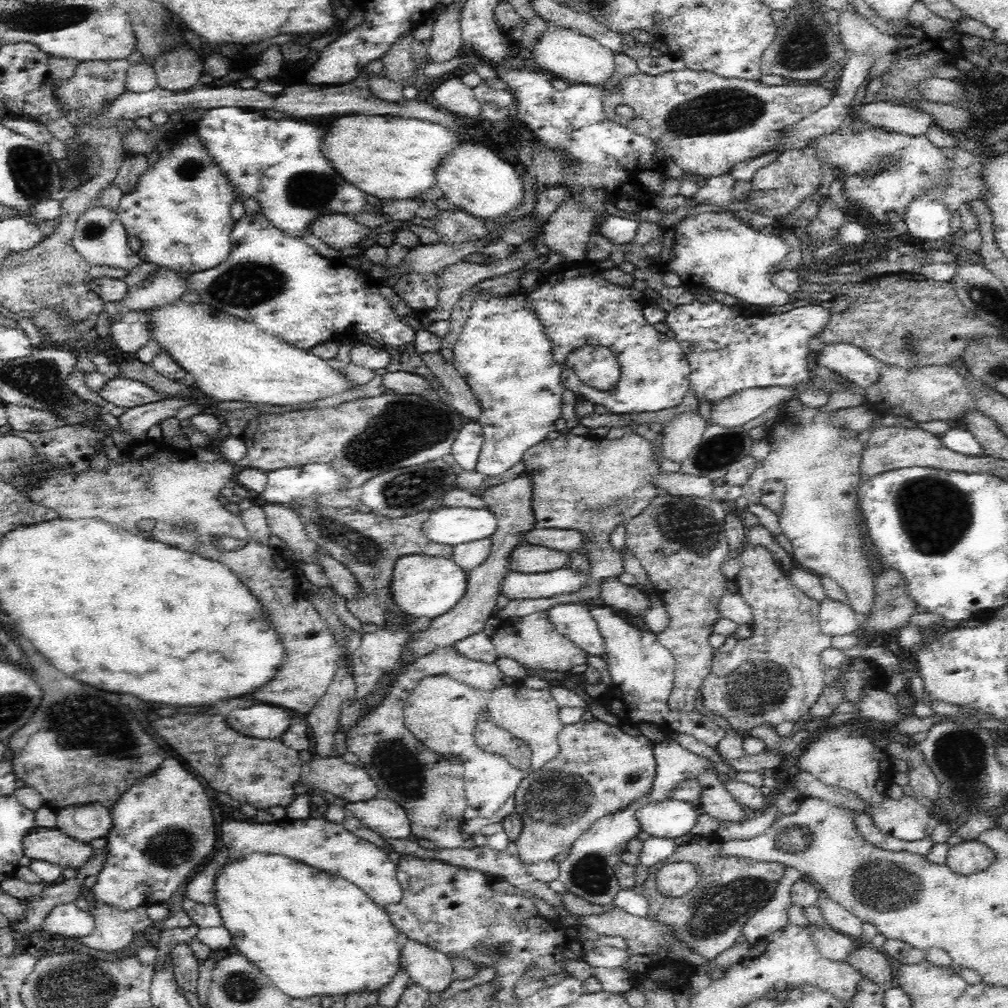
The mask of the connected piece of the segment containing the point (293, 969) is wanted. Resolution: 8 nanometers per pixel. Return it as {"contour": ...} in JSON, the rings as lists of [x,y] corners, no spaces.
{"contour":[[[253,852],[226,861],[215,874],[211,903],[221,915],[223,928],[232,936],[233,946],[292,998],[380,992],[400,968],[402,948],[397,944],[398,930],[383,907],[374,904],[360,888],[341,876],[298,859]]]}

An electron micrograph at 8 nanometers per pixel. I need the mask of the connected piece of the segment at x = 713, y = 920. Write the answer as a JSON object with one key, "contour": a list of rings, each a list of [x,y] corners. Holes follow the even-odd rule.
{"contour":[[[716,832],[706,835],[692,844],[677,846],[666,861],[647,866],[648,878],[641,886],[647,900],[646,918],[672,931],[676,941],[692,948],[707,960],[736,945],[750,918],[768,904],[783,873],[783,865],[777,862],[760,862],[742,856],[722,853],[723,840]],[[670,862],[691,862],[699,867],[700,878],[690,892],[670,898],[654,888],[657,867]]]}

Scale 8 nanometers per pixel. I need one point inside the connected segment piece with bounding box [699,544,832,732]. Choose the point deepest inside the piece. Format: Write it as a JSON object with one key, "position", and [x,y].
{"position":[777,674]}

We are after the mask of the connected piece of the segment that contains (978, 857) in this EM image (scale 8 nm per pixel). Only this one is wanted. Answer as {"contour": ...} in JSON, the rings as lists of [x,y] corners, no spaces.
{"contour":[[[970,840],[949,847],[945,865],[949,868],[949,872],[958,876],[970,876],[986,870],[992,859],[993,852],[985,844]]]}

